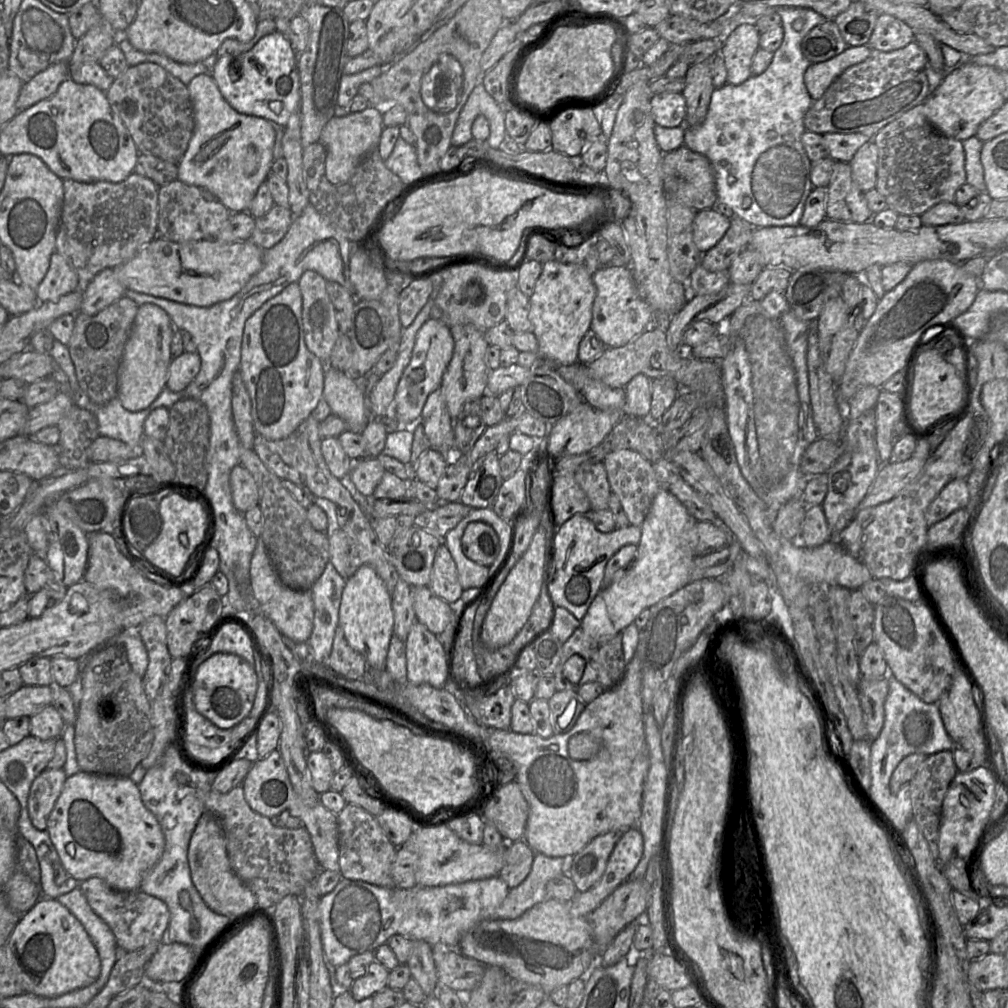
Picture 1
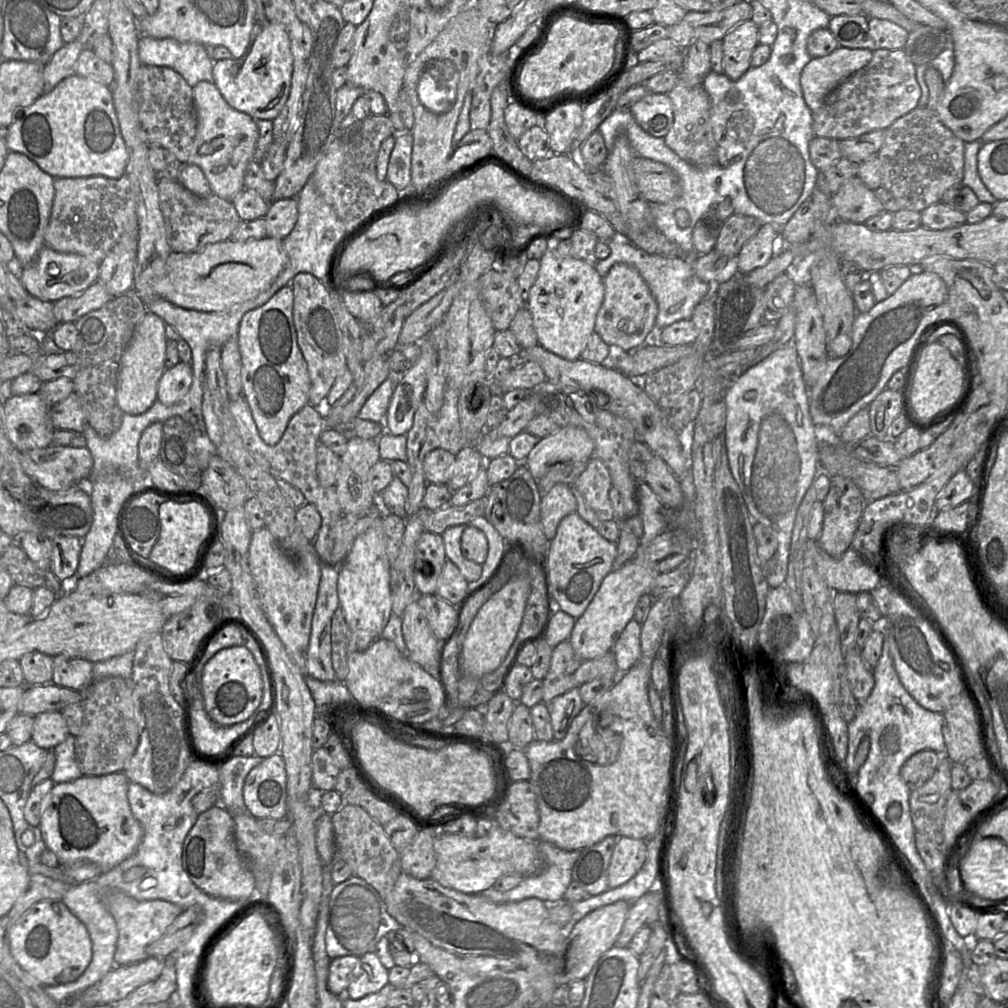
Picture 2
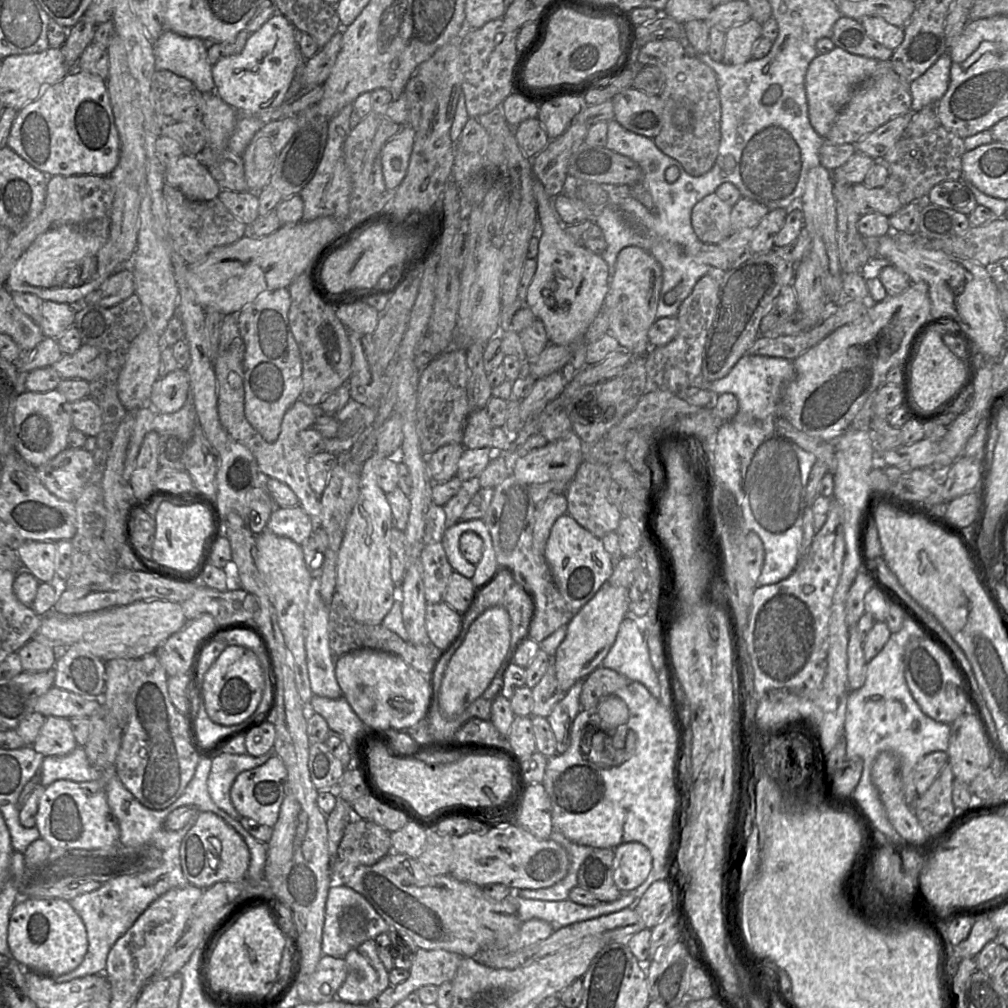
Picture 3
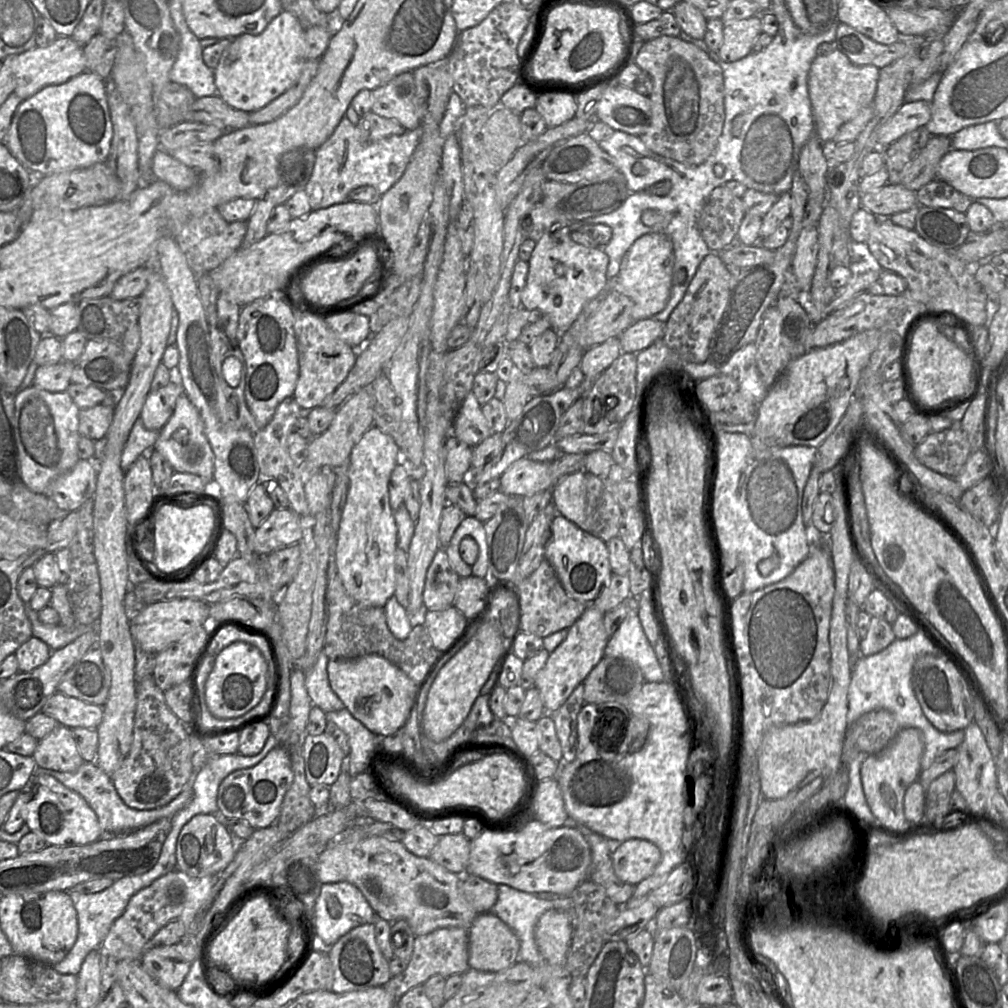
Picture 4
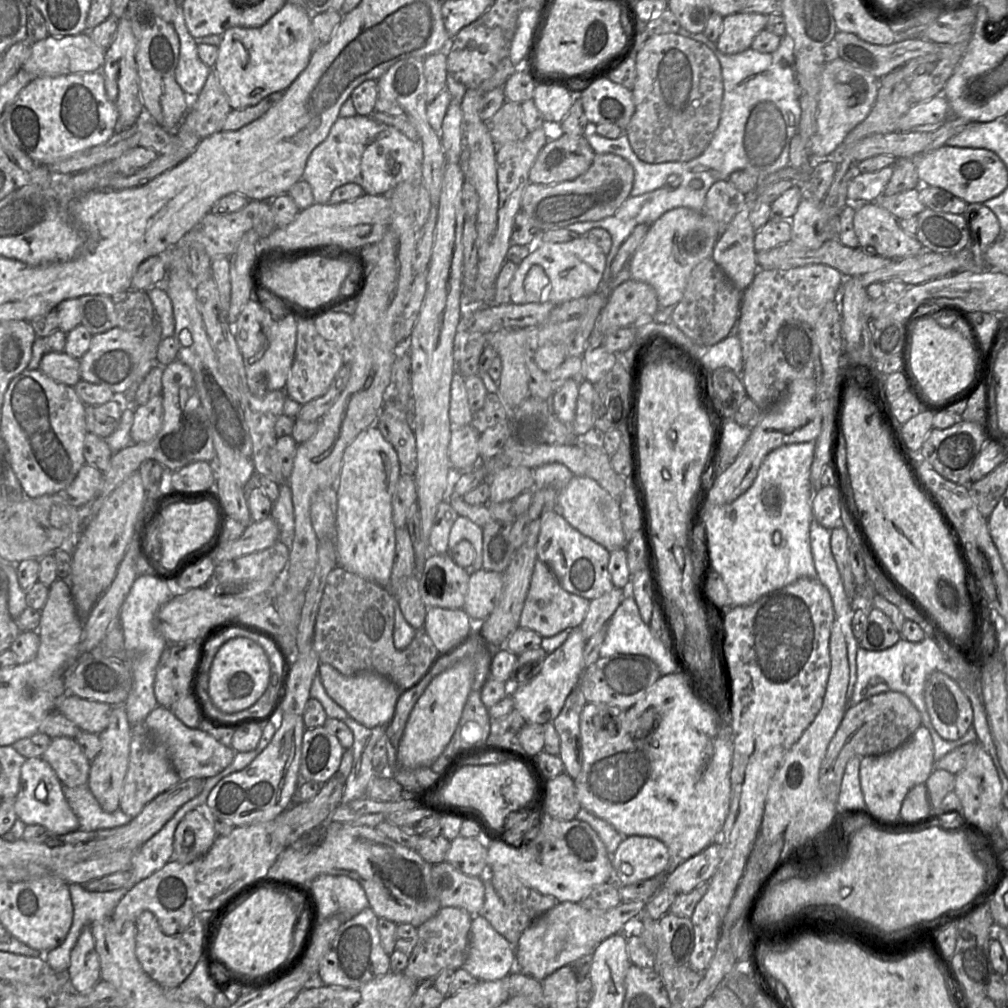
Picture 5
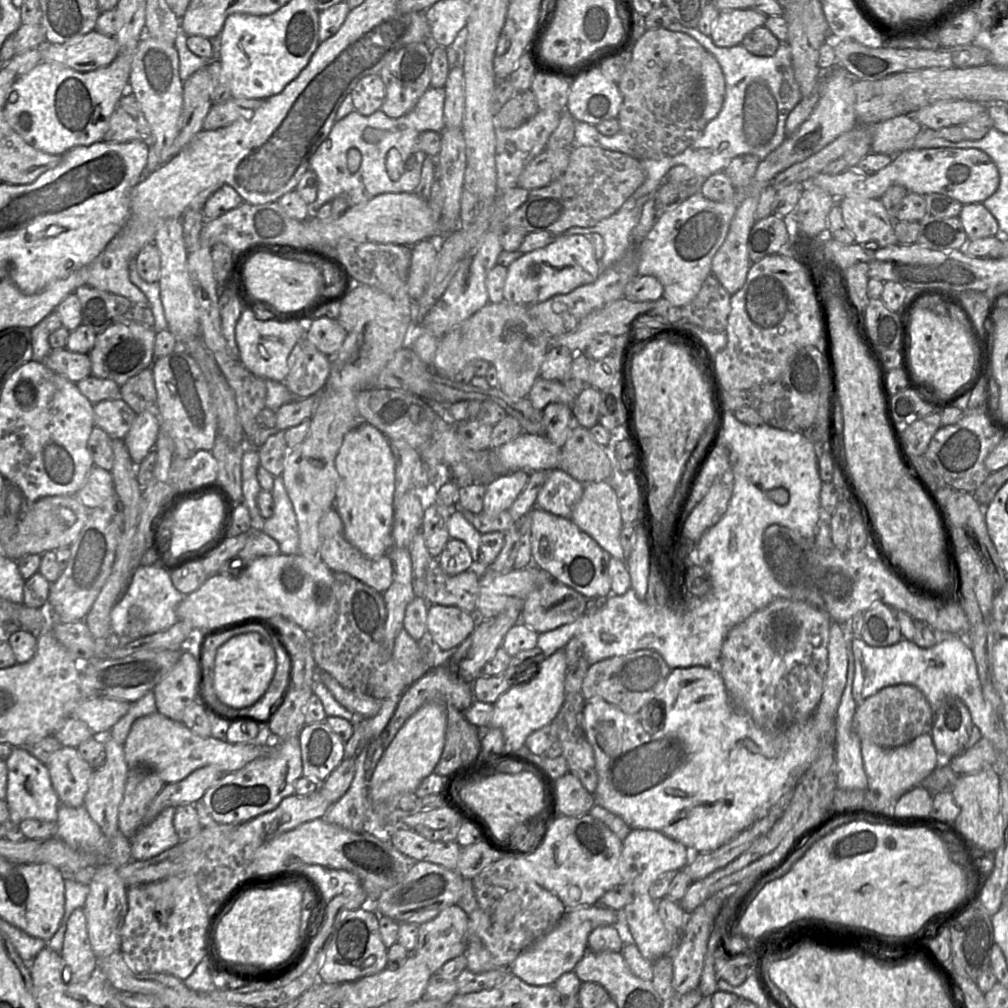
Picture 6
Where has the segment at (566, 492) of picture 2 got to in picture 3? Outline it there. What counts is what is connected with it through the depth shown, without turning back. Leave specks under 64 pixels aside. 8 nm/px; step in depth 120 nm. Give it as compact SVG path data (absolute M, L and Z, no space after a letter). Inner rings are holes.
M556 495L548 498L543 504L538 504L534 513L533 545L541 552L545 551L552 527L556 520L567 513L566 495Z

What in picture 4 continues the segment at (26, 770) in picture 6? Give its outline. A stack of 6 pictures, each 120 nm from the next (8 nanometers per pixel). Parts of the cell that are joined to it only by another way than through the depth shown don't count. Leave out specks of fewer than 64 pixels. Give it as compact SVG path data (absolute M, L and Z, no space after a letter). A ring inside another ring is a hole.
M35 772L33 797L26 806L24 824L49 846L73 846L93 843L102 838L96 813L78 793L65 787L53 776Z

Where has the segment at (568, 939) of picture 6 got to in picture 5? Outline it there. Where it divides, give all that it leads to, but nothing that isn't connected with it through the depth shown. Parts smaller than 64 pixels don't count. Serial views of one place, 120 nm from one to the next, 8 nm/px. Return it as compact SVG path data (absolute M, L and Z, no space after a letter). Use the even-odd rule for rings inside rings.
M643 900L626 901L614 908L603 911L586 909L580 903L559 902L521 934L515 948L515 967L525 975L542 981L560 967L571 965L580 957L593 952L604 939L621 932L627 936L630 924L632 926L633 922L640 916L645 904L646 901Z

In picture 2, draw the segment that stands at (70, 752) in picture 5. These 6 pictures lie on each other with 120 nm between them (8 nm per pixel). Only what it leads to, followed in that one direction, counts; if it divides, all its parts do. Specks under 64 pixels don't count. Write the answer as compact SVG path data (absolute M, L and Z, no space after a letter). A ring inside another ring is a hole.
M59 711L44 712L34 718L31 740L40 748L51 751L69 734L67 722Z

